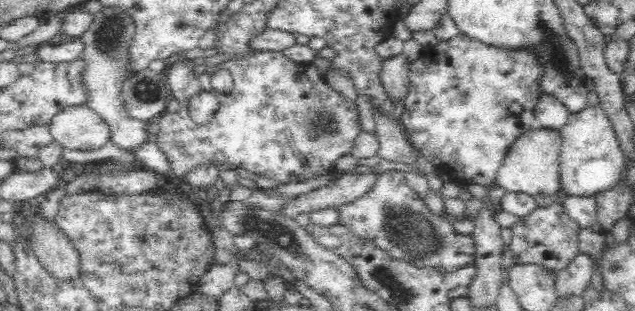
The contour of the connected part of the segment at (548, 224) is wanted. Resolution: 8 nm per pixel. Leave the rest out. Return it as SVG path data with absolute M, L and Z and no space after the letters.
M561 200L550 203L547 207L537 207L529 215L520 218L510 227L512 238L510 251L514 255L516 266L535 266L550 274L564 270L578 255L578 235L581 228L565 211Z

